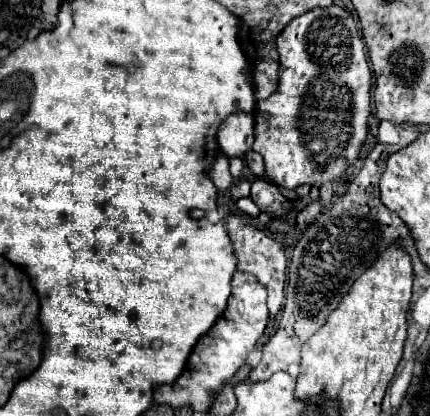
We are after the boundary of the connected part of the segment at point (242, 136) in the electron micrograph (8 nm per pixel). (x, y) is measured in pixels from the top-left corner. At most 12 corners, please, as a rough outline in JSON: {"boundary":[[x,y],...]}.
{"boundary":[[233,114],[219,126],[229,158],[245,156],[255,140],[253,114]]}

